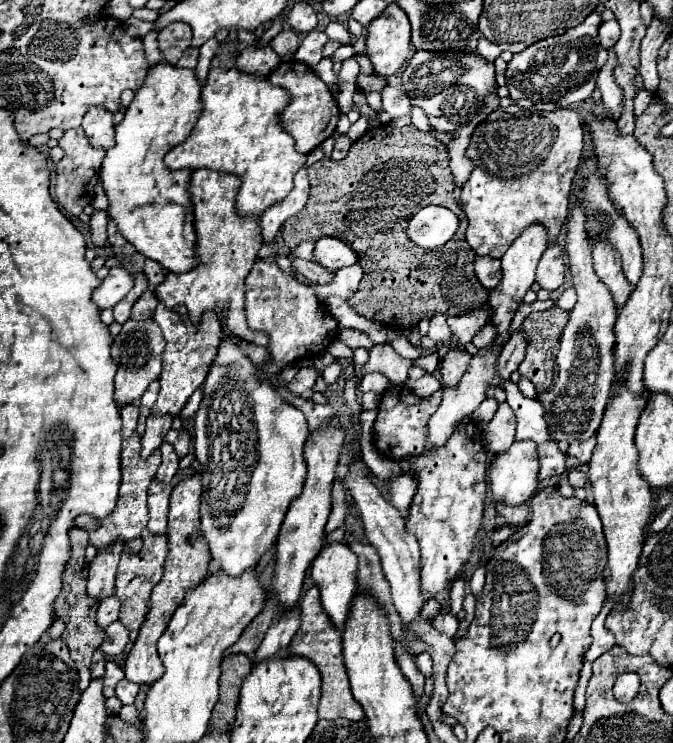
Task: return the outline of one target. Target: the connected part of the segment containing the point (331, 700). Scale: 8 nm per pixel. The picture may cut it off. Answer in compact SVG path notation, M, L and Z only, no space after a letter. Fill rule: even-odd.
M312 586L302 596L300 612L302 612L302 624L300 624L298 632L296 632L296 636L292 638L290 654L304 656L304 658L312 660L318 666L320 674L322 674L322 700L318 704L318 716L328 718L328 720L334 720L334 718L362 720L364 710L354 700L354 696L350 692L350 684L348 684L348 676L346 676L346 668L344 668L344 660L342 660L342 634L338 632L336 626L332 626L330 616L324 612L316 586Z

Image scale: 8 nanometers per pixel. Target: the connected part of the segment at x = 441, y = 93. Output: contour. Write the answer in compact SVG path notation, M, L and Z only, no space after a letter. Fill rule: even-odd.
M418 50L410 58L410 62L402 74L402 84L404 84L404 90L410 98L410 102L426 112L430 124L438 132L454 132L460 126L464 126L484 106L484 96L496 88L494 64L486 62L484 58L480 58L476 54L468 54L468 52L442 52L442 54L438 54L438 52Z

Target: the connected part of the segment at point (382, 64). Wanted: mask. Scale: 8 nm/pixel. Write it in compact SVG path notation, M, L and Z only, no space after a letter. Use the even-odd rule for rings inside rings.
M396 2L368 24L368 58L380 76L392 76L406 62L410 52L410 22Z

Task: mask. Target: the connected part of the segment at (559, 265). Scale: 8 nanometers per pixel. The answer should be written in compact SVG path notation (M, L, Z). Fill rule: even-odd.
M554 244L546 248L546 252L540 258L540 264L536 270L536 282L540 284L540 288L554 292L564 284L564 274L566 274L566 266L564 266L562 248Z

